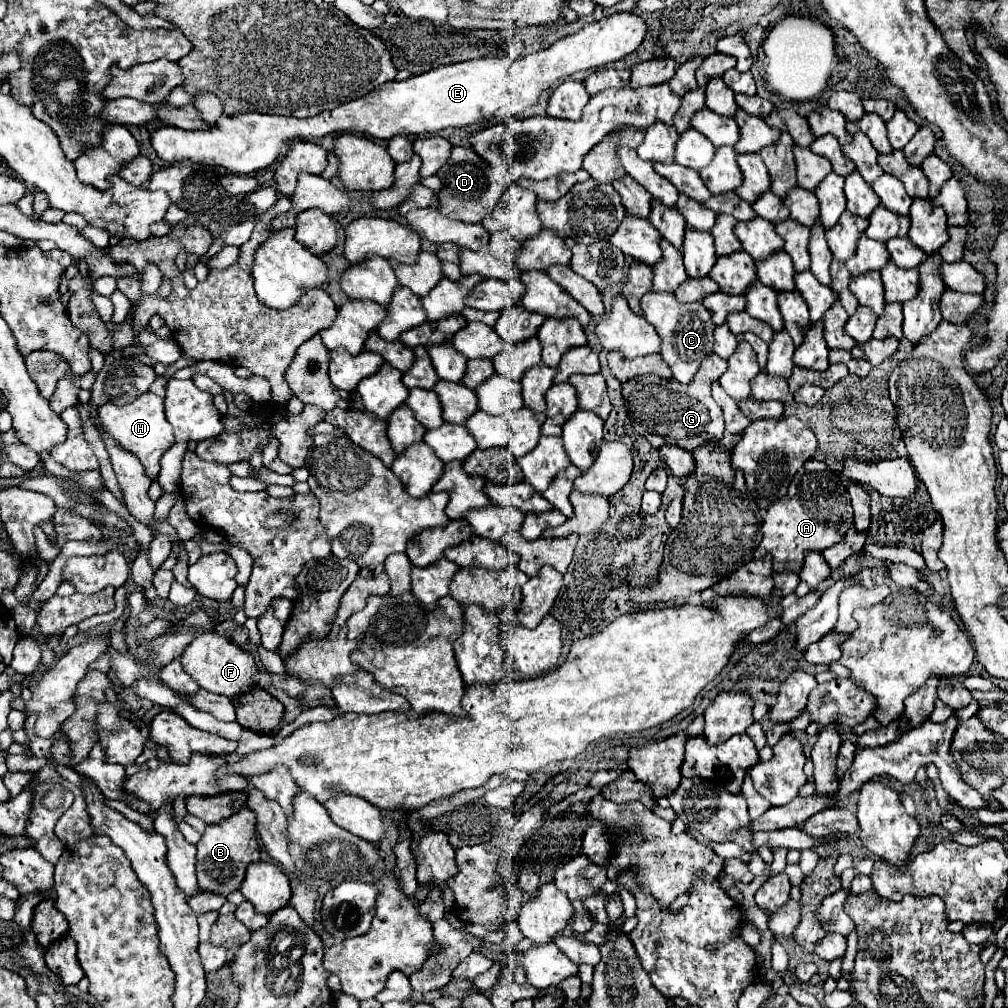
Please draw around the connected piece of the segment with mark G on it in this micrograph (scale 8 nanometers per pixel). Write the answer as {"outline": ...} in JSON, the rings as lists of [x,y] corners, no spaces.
{"outline":[[[711,354],[711,356],[707,356],[707,360],[703,360],[699,372],[695,374],[691,384],[687,384],[687,386],[675,382],[673,378],[665,380],[665,378],[651,376],[651,374],[633,378],[631,382],[625,382],[623,384],[623,398],[625,398],[627,414],[629,414],[631,422],[637,426],[637,432],[643,434],[653,448],[661,448],[663,444],[667,444],[667,446],[685,448],[687,452],[695,452],[695,448],[699,448],[699,446],[703,446],[707,442],[721,442],[723,440],[723,430],[725,430],[723,412],[721,412],[721,408],[717,406],[717,402],[711,396],[711,384],[715,380],[719,380],[719,376],[725,370],[727,370],[727,360],[719,358],[717,354]]]}

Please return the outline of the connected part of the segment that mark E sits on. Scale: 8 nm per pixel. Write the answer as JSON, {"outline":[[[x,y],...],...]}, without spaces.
{"outline":[[[613,14],[595,24],[587,24],[581,32],[557,40],[551,48],[529,54],[525,58],[479,58],[439,66],[403,82],[393,80],[363,98],[345,102],[331,112],[311,118],[285,118],[275,114],[243,112],[241,116],[221,116],[211,130],[187,132],[165,126],[153,132],[151,146],[165,162],[193,160],[201,164],[223,166],[235,174],[251,174],[271,166],[293,140],[313,140],[335,132],[363,134],[377,140],[389,140],[395,134],[425,136],[445,128],[463,128],[491,118],[519,116],[533,106],[541,92],[581,70],[599,70],[609,62],[617,62],[631,54],[643,40],[647,26],[637,14]]]}

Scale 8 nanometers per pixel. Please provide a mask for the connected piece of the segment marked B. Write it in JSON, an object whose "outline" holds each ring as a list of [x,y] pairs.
{"outline":[[[241,808],[231,818],[221,824],[209,824],[197,842],[197,880],[201,890],[229,896],[241,888],[245,880],[245,870],[251,862],[259,862],[261,846],[255,834],[255,812],[249,808]]]}

